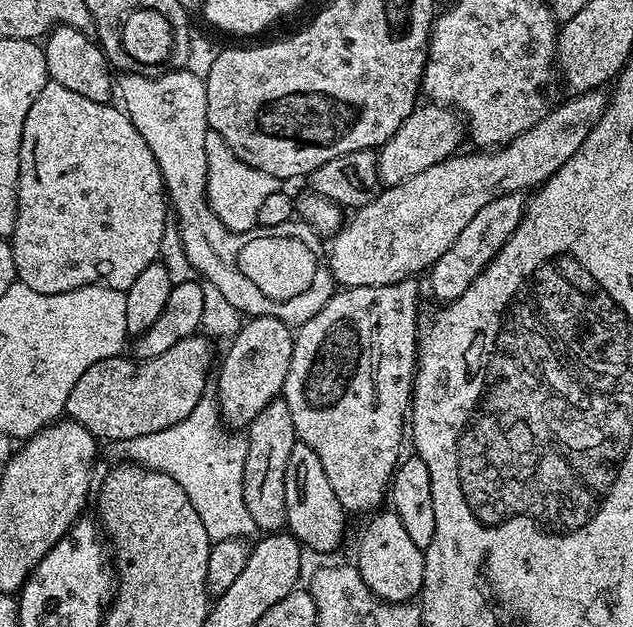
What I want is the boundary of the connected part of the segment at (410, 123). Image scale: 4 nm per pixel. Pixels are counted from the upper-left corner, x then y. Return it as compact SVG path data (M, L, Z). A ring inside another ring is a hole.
M442 104L419 105L396 128L396 132L377 151L378 181L383 187L395 186L404 180L412 180L424 168L432 168L432 164L440 164L444 159L451 157L464 142L464 122L453 109Z

